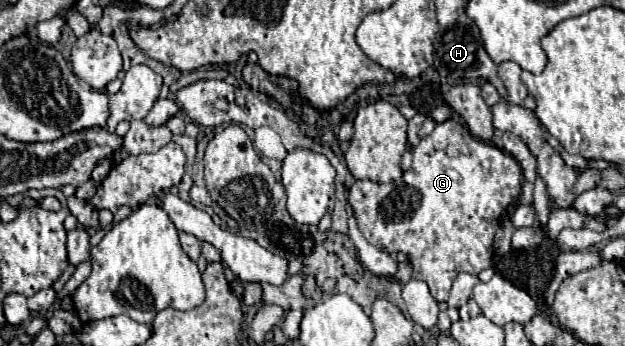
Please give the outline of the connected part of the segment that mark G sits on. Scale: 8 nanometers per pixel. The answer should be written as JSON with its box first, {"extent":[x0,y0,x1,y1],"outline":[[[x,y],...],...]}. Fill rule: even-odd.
{"extent":[348,120,522,302],"outline":[[[456,120],[436,124],[432,134],[422,138],[412,150],[412,156],[412,168],[404,172],[400,184],[386,184],[388,192],[384,192],[384,184],[380,182],[354,180],[348,190],[348,200],[366,240],[376,248],[406,252],[414,268],[412,278],[424,280],[430,288],[430,294],[438,302],[444,302],[448,300],[452,282],[460,272],[478,274],[480,270],[492,266],[494,232],[504,212],[518,202],[522,192],[522,170],[510,154],[506,156],[494,144],[474,138],[468,128]]]}

